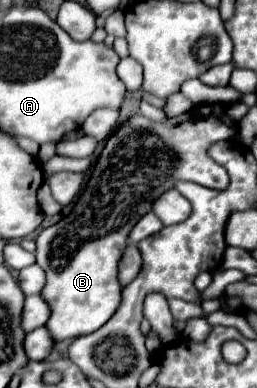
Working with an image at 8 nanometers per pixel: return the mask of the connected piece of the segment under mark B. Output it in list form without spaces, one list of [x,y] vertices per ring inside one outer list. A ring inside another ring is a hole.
[[[196,104],[186,114],[178,118],[164,118],[160,122],[134,114],[106,138],[106,144],[96,158],[72,212],[50,228],[44,228],[36,238],[36,262],[44,268],[48,278],[42,296],[52,308],[46,328],[52,332],[56,342],[64,338],[78,338],[80,334],[74,332],[96,332],[114,316],[122,300],[122,286],[118,282],[118,262],[122,258],[122,250],[128,246],[128,234],[134,228],[134,222],[152,210],[154,198],[162,196],[164,190],[174,188],[178,180],[196,182],[214,190],[224,190],[228,186],[228,172],[208,156],[208,148],[214,142],[234,138],[236,132],[238,124],[226,114],[224,104]]]

